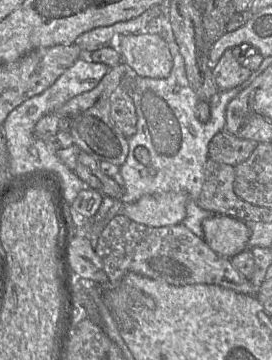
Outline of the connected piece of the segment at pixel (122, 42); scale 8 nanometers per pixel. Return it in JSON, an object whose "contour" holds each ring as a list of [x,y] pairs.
{"contour":[[[142,32],[121,35],[115,39],[115,47],[120,52],[122,63],[138,76],[162,79],[171,73],[173,58],[165,40],[158,34]]]}

